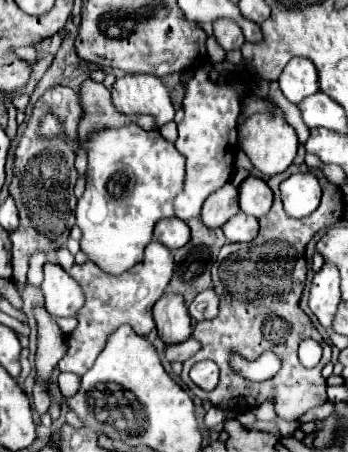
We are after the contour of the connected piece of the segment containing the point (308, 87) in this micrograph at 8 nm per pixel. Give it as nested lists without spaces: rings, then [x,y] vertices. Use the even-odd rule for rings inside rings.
[[[292,58],[284,66],[284,70],[282,70],[280,78],[278,78],[278,84],[280,84],[284,96],[290,102],[298,104],[306,96],[318,92],[318,72],[316,72],[316,66],[308,58]]]

